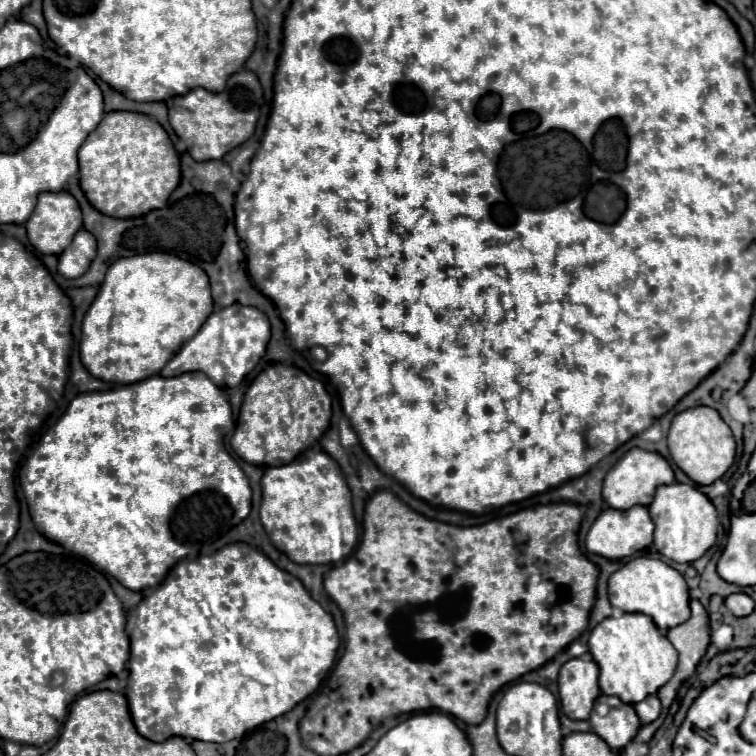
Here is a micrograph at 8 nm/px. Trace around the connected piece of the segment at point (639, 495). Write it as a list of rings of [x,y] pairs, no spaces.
[[[634,447],[606,473],[602,497],[612,509],[618,509],[618,511],[626,511],[634,505],[648,507],[654,499],[656,487],[670,485],[672,481],[674,481],[674,473],[672,473],[668,461],[660,453],[650,453],[650,451]]]

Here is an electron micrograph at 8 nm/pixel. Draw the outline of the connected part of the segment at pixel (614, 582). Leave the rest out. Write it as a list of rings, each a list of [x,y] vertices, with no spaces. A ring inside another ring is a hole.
[[[636,557],[628,561],[622,569],[618,569],[610,577],[608,597],[610,597],[612,607],[618,607],[626,613],[644,613],[652,617],[652,621],[662,633],[684,623],[690,615],[690,597],[688,597],[688,585],[684,577],[660,559]]]

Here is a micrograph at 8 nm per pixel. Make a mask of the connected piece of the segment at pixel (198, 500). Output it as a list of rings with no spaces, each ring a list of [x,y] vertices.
[[[200,371],[184,373],[170,379],[154,375],[144,381],[122,385],[110,391],[80,393],[68,405],[62,419],[40,439],[38,447],[26,459],[26,465],[20,477],[20,487],[28,501],[32,523],[46,539],[62,545],[64,549],[76,555],[84,555],[84,559],[88,559],[92,565],[112,575],[124,587],[132,591],[156,587],[166,577],[166,573],[174,563],[178,563],[180,559],[196,559],[200,555],[202,545],[226,535],[232,527],[242,523],[250,513],[252,491],[248,477],[244,475],[244,471],[238,467],[238,463],[232,459],[232,455],[226,449],[226,435],[232,431],[234,431],[234,419],[232,419],[230,403],[226,401],[223,392]]]

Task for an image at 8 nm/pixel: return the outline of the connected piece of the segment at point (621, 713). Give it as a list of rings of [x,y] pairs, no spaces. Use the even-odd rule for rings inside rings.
[[[608,695],[597,698],[589,723],[591,730],[600,735],[614,751],[622,751],[640,729],[640,719],[634,707]]]

